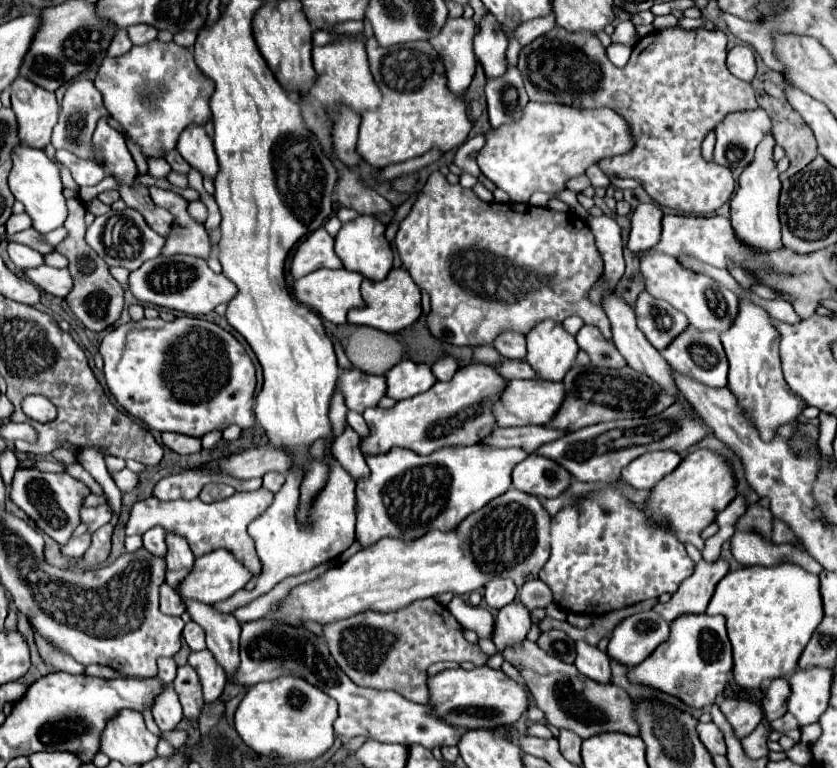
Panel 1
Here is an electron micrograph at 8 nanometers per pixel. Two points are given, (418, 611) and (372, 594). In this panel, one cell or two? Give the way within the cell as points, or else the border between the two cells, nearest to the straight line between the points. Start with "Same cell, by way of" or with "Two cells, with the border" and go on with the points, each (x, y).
Two cells, with the border (342, 620), (366, 611), (394, 612), (395, 610), (405, 608), (405, 606), (412, 604), (414, 601), (434, 597)

